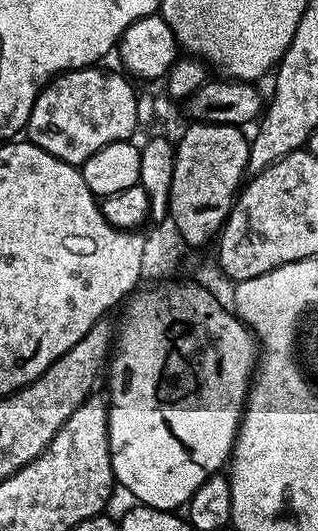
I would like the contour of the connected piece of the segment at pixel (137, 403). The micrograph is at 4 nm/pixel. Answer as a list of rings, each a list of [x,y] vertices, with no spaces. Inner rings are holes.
[[[196,281],[158,291],[141,290],[134,290],[124,304],[107,360],[111,469],[114,480],[120,486],[122,483],[138,504],[176,512],[188,504],[209,475],[218,474],[228,464],[233,454],[249,384],[259,362],[259,344],[243,320],[228,306],[219,305]]]

